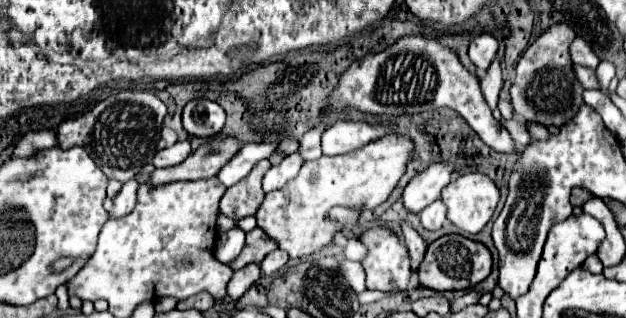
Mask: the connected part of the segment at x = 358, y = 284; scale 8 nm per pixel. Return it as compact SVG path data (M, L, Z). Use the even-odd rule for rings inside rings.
M342 260L342 262L340 262L340 274L348 280L350 288L352 288L356 294L360 294L360 292L366 290L366 286L364 286L364 278L366 278L366 276L364 276L364 268L362 268L360 262Z

